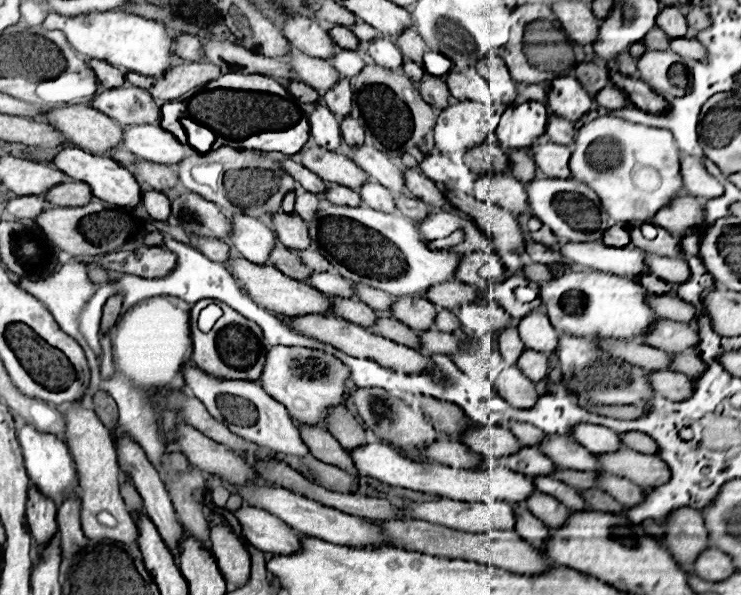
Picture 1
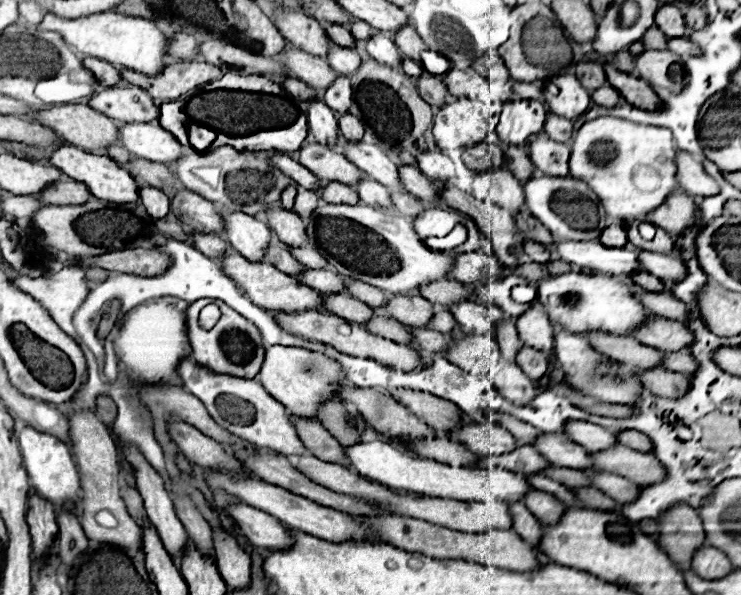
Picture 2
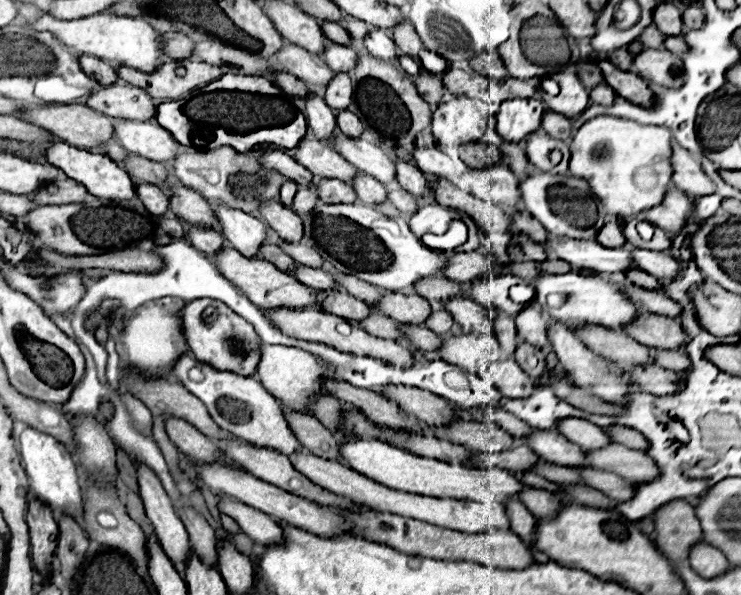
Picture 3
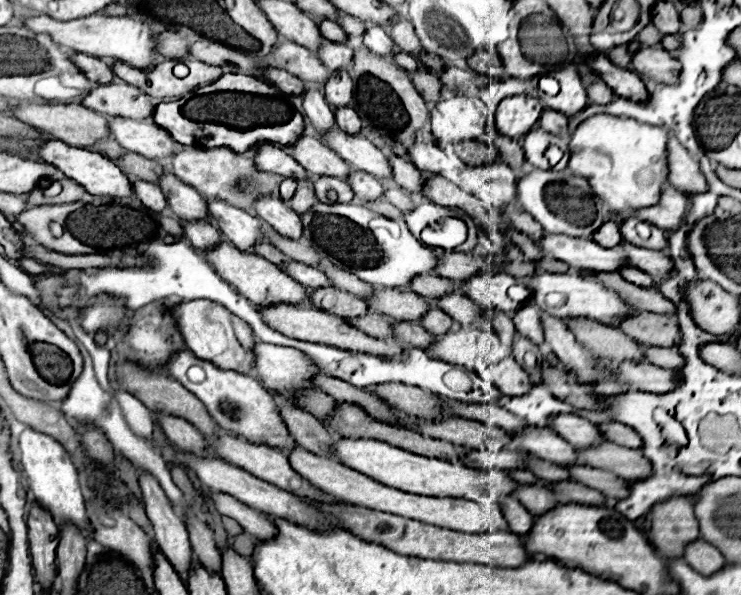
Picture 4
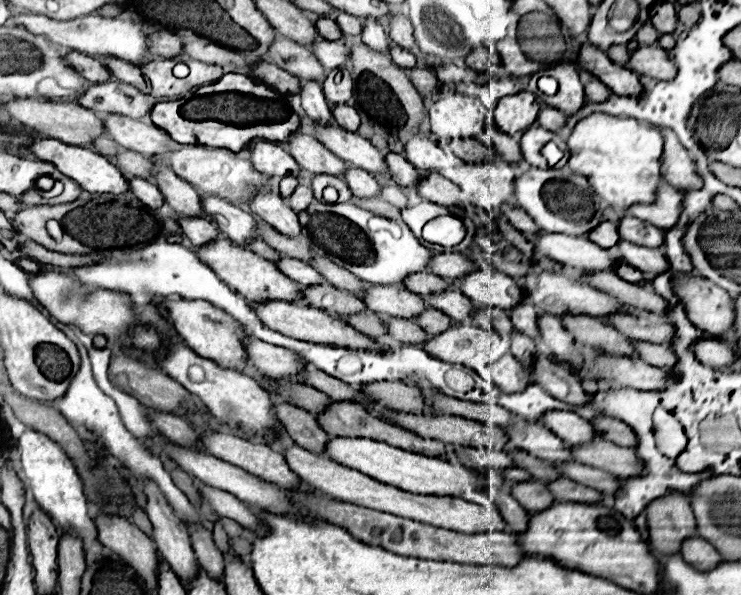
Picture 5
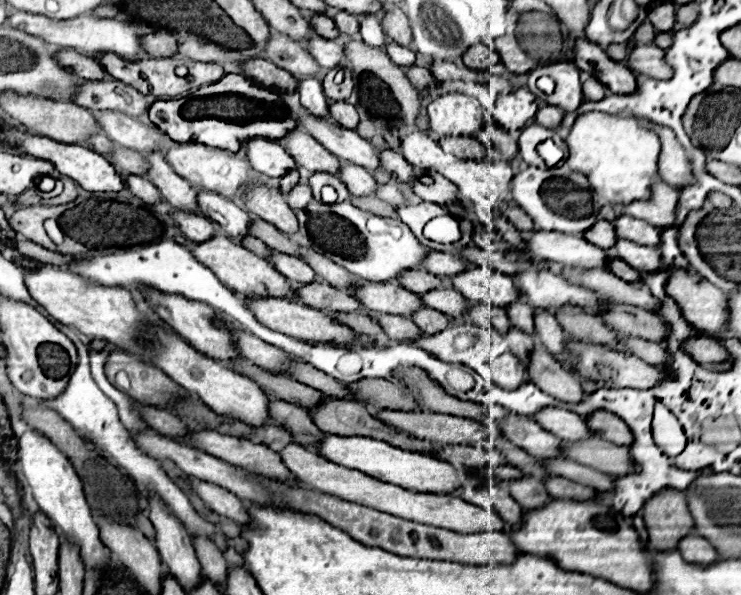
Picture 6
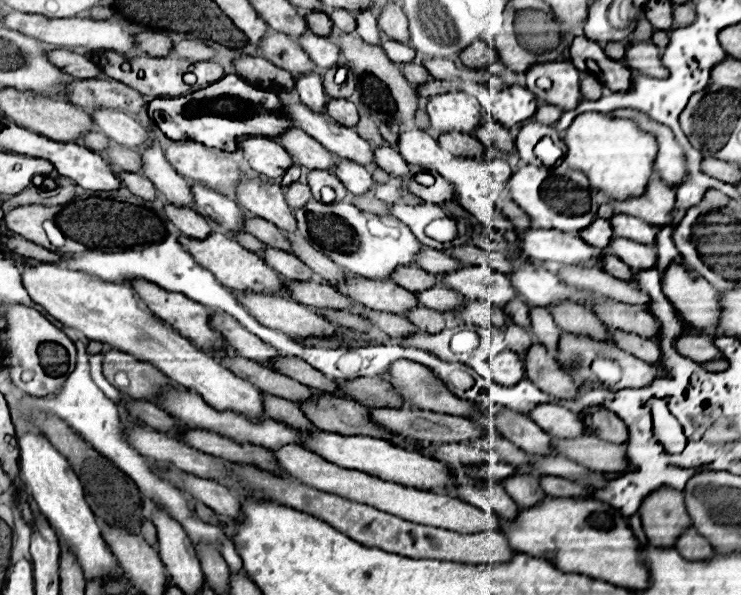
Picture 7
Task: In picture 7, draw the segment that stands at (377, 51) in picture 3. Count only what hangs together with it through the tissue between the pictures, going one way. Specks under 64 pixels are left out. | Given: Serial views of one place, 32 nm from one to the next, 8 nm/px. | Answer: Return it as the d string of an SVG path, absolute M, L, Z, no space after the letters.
M372 10L356 12L356 32L364 38L364 42L380 46L380 30L376 26L376 14Z

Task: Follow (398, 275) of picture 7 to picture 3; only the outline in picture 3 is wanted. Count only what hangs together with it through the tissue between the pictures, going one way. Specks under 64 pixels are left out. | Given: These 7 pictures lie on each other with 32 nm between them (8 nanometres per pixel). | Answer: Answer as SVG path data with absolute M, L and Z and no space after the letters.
M422 278L414 284L414 290L422 298L428 298L430 302L442 302L446 298L452 298L454 294L464 296L462 284L456 284L454 280L448 278Z

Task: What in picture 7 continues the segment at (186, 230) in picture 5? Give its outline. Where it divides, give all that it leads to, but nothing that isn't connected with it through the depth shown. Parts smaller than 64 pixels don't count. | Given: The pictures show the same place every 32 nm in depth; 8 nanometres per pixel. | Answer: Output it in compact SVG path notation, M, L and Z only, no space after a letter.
M166 202L164 212L166 212L168 220L174 226L178 226L178 230L182 230L184 234L190 234L190 238L206 238L206 234L212 232L206 218L202 218L188 206L174 206L174 204Z

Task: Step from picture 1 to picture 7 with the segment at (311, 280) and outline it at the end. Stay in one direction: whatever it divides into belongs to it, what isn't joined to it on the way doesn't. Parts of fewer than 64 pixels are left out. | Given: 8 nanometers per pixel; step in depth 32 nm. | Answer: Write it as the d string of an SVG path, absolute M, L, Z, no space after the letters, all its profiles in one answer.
M264 246L262 260L286 280L310 280L312 278L312 270L304 262L300 262L294 254L288 254L284 250Z

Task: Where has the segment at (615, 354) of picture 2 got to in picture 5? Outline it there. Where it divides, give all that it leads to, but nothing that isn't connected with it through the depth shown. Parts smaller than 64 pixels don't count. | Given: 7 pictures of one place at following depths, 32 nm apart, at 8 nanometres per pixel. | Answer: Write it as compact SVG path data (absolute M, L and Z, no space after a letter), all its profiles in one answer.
M562 314L560 320L562 326L574 336L576 344L594 346L610 354L634 356L630 340L612 326L606 326L600 318L592 318L586 314Z

